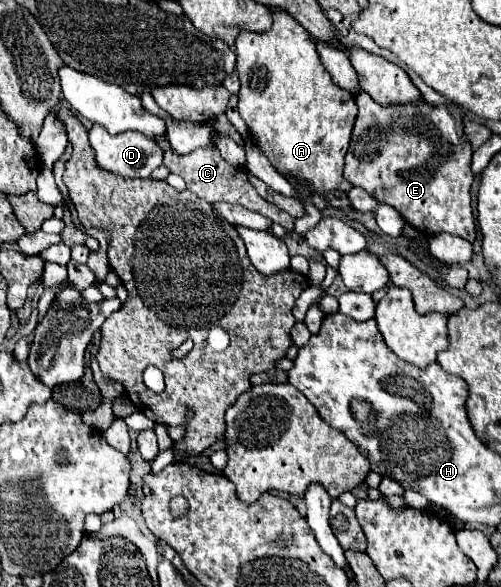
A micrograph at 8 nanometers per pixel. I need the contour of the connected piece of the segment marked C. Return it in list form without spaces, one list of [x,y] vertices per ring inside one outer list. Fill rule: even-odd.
[[[201,147],[189,155],[177,155],[173,149],[167,149],[163,151],[163,165],[171,171],[171,173],[177,173],[185,179],[187,183],[187,189],[193,191],[195,195],[199,195],[201,199],[209,201],[209,203],[219,203],[219,201],[227,201],[227,203],[237,203],[237,205],[243,205],[243,207],[249,207],[269,219],[273,219],[273,223],[279,223],[283,225],[285,229],[289,229],[293,233],[293,217],[287,215],[285,211],[277,209],[273,203],[265,201],[257,191],[255,187],[251,185],[249,177],[247,177],[247,171],[241,169],[241,167],[233,167],[231,163],[227,163],[217,149],[213,147]]]

